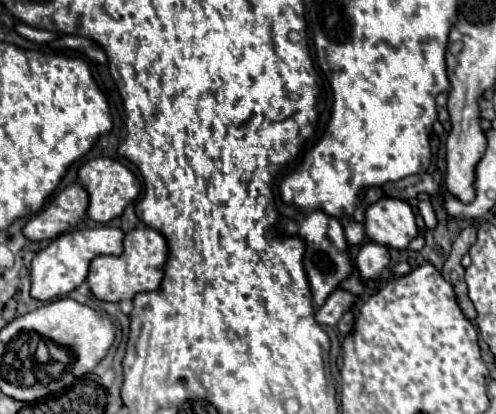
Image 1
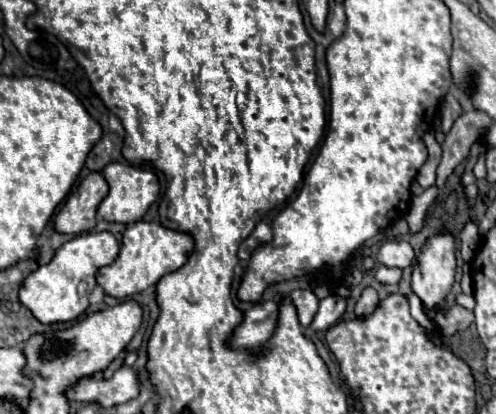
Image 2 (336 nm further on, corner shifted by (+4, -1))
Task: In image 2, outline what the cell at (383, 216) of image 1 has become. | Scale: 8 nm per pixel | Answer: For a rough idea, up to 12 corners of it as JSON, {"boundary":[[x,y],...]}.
{"boundary":[[402,239],[380,247],[376,261],[384,267],[406,269],[414,249]]}

